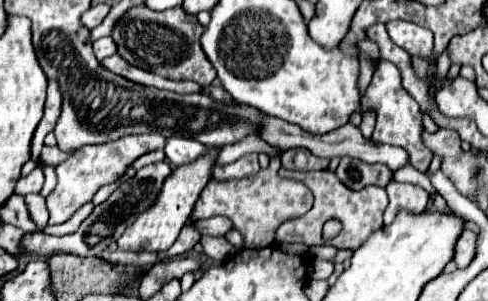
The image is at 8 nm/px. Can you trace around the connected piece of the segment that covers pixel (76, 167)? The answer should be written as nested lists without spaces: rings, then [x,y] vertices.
[[[146,133],[146,135],[126,135],[126,137],[118,139],[118,141],[110,141],[110,143],[102,143],[102,145],[80,147],[70,159],[56,165],[58,183],[56,183],[54,191],[46,197],[46,207],[48,207],[48,213],[50,213],[48,225],[58,225],[58,223],[68,221],[78,207],[92,201],[98,187],[116,181],[126,171],[126,167],[132,165],[134,159],[138,159],[144,153],[162,149],[164,145],[166,145],[164,135]]]

